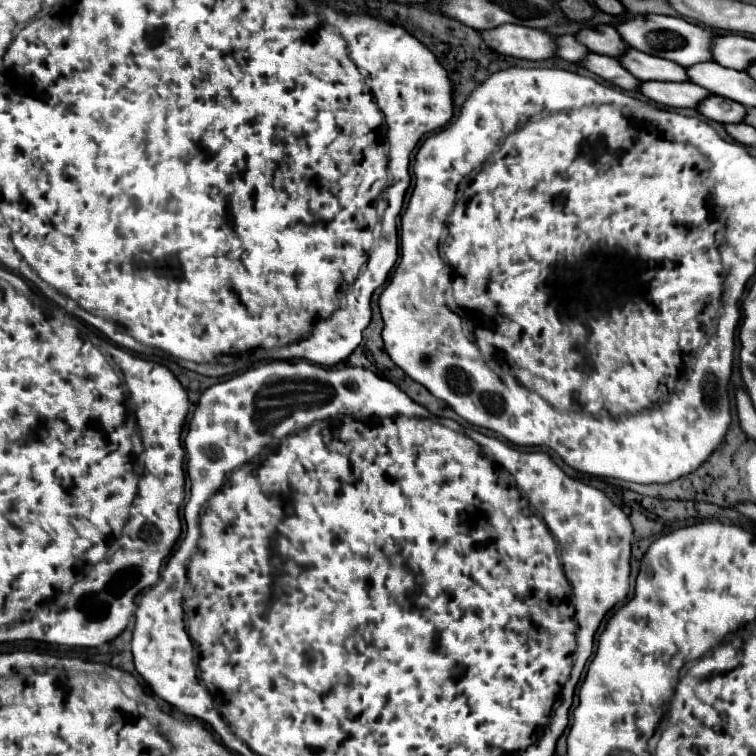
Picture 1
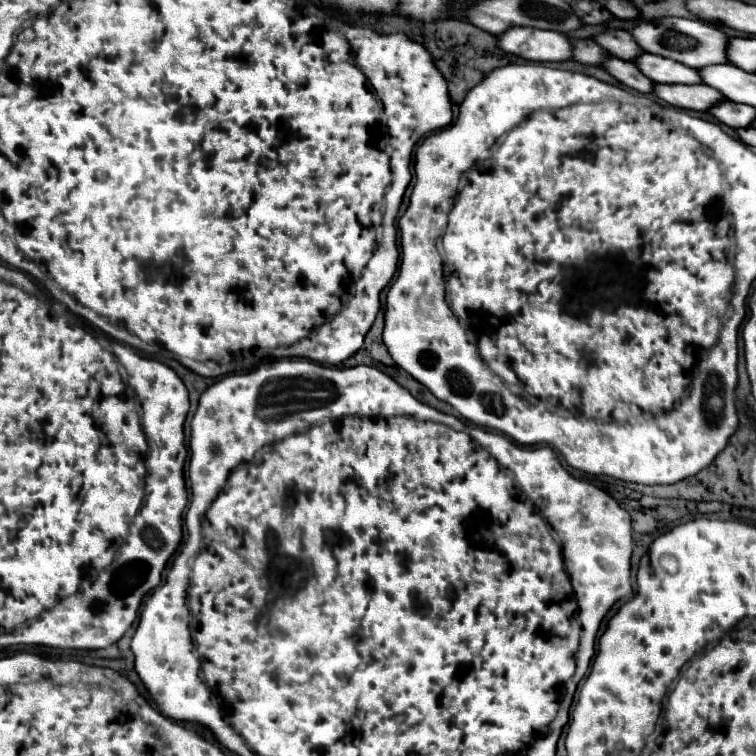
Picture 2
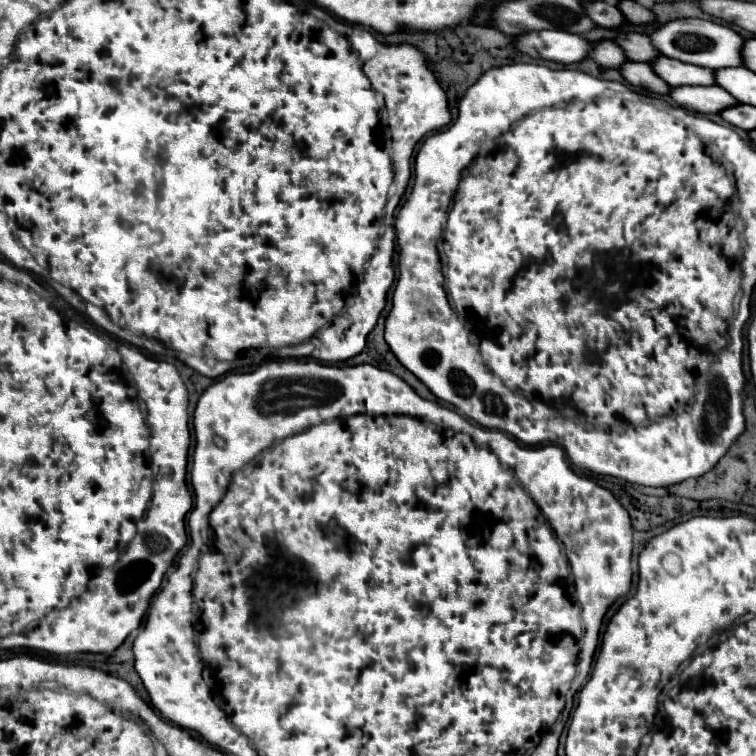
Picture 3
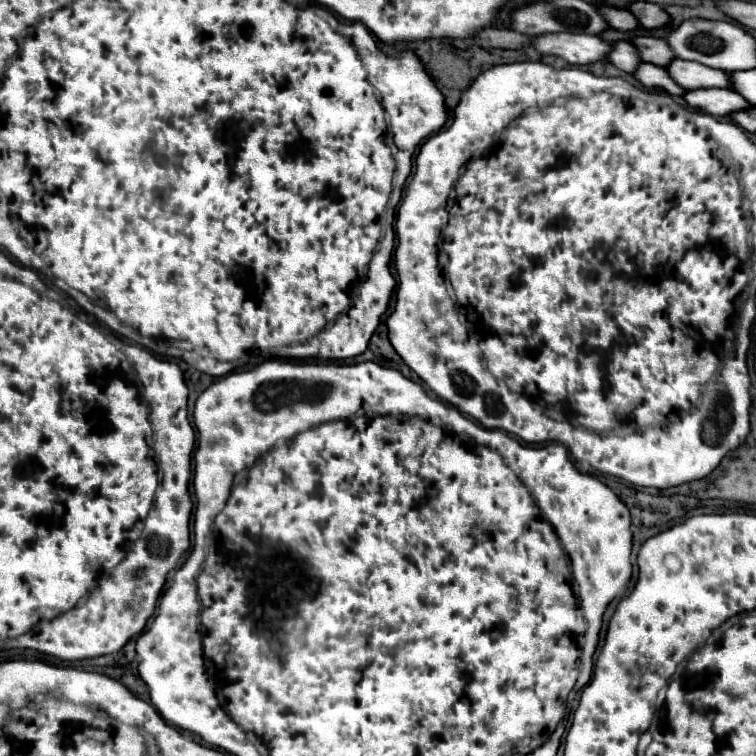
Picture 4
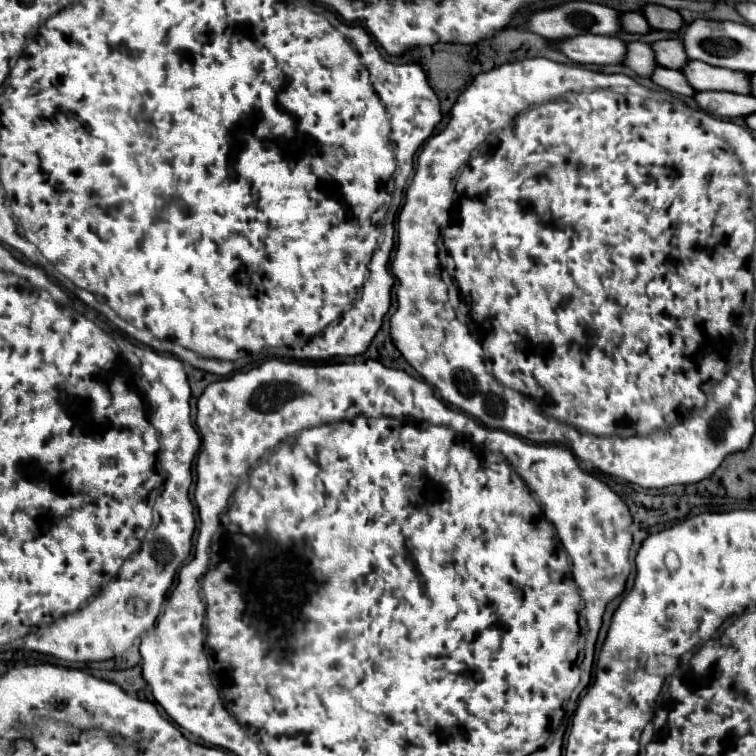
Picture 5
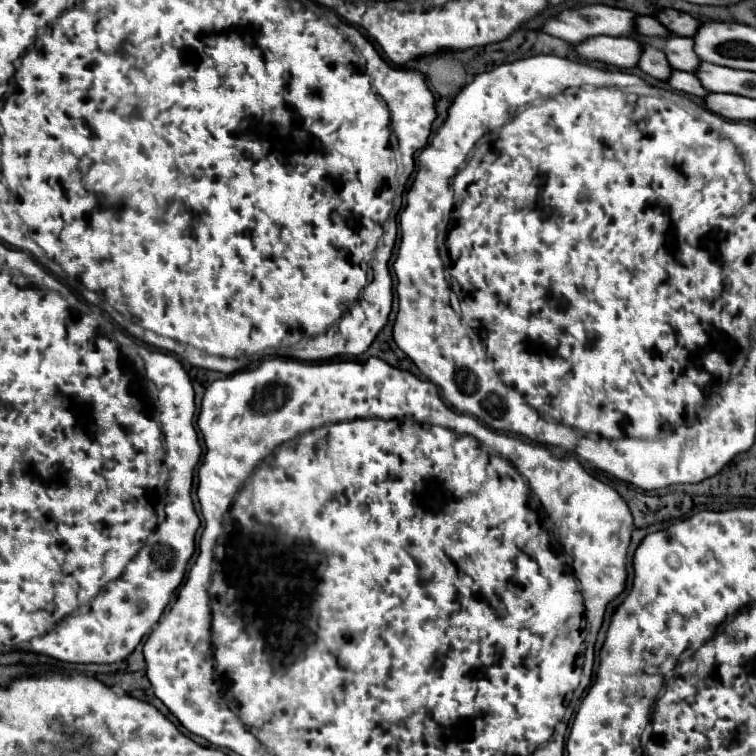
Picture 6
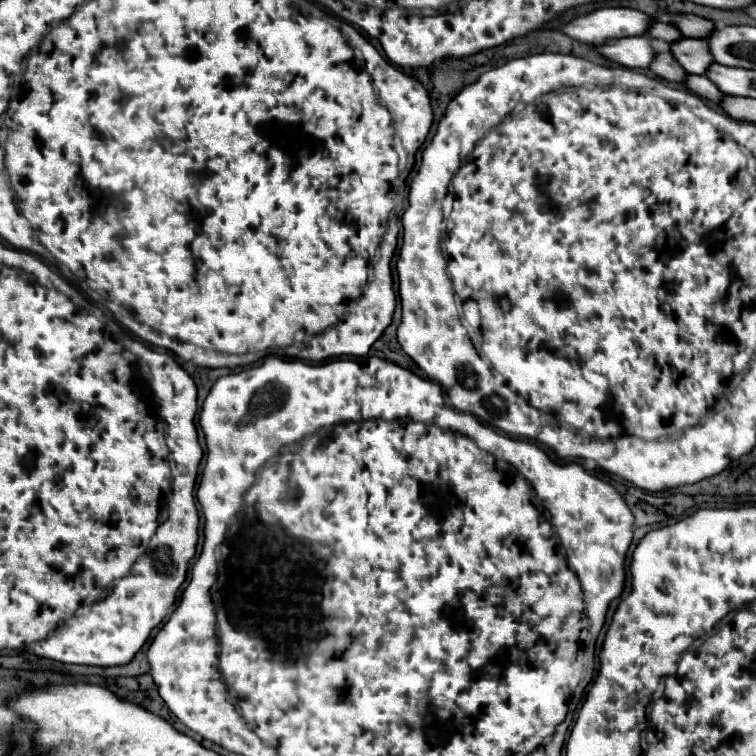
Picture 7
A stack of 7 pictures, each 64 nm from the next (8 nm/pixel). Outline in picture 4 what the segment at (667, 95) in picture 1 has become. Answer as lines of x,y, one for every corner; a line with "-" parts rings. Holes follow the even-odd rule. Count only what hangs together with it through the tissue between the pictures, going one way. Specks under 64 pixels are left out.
706,88
706,90
690,90
686,92
686,102
712,116
730,116
738,110
746,110
752,104
748,100
742,100
738,92
728,88

